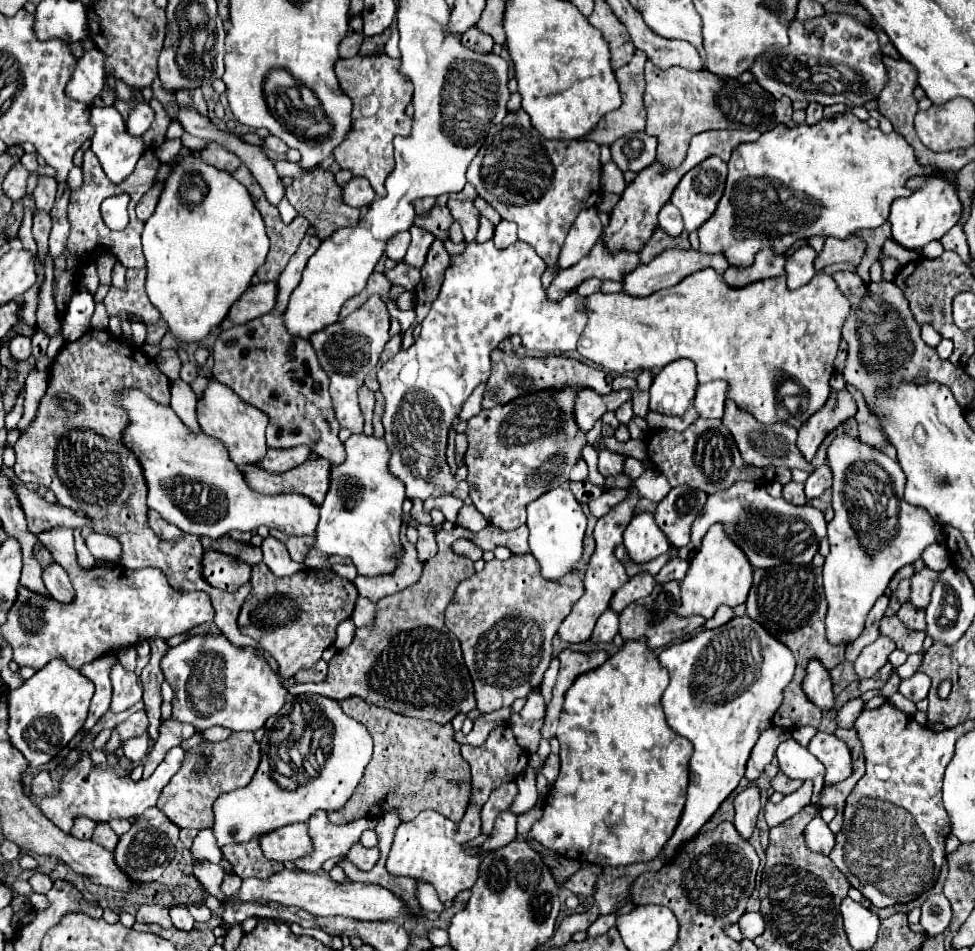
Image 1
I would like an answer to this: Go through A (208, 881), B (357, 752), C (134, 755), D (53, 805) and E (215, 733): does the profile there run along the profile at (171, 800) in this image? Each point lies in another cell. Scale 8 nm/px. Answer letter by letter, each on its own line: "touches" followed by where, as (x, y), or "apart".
A: apart
B: touches (228, 792)
C: apart
D: touches (170, 778)
E: touches (219, 740)

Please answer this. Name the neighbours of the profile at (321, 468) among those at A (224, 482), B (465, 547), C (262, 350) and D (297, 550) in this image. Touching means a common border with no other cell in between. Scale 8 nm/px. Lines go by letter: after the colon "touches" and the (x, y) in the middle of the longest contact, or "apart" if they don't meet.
A: touches (277, 494)
B: apart
C: touches (326, 459)
D: apart

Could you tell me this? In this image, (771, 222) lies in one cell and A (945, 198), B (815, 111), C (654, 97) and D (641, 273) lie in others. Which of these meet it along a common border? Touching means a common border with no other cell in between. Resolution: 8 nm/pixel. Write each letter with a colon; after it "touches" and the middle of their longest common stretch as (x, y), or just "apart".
A: touches (912, 188)
B: touches (812, 124)
C: touches (774, 128)
D: touches (716, 253)

